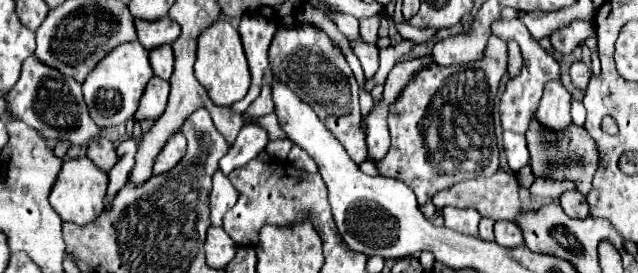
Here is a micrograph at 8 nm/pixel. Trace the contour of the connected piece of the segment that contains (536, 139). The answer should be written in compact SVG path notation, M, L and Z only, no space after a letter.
M534 119L530 131L526 133L526 141L530 149L530 165L536 177L544 177L544 173L548 173L548 179L558 179L558 181L570 179L576 183L576 189L584 195L588 193L588 189L592 189L598 151L596 143L592 141L592 137L588 137L584 127L570 125L564 131L564 137L552 137L552 133L544 133L544 129L540 129L540 123Z

